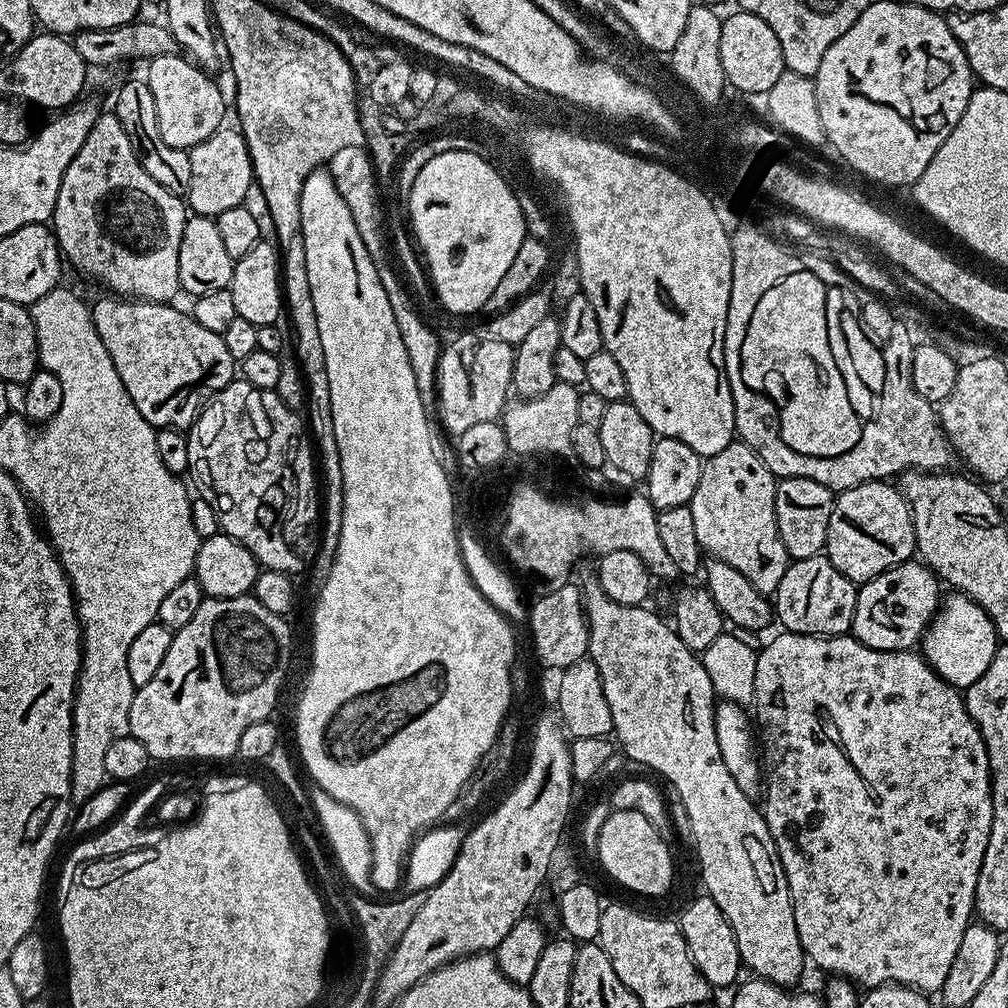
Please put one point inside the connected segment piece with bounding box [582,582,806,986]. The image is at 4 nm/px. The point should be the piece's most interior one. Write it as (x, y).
(663, 709)

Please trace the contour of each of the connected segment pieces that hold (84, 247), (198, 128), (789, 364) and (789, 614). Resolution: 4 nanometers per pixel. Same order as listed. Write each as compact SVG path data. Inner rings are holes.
M108 110L105 116L104 113L97 115L90 134L86 134L86 142L82 142L82 150L78 150L74 162L66 166L50 224L63 259L67 263L69 260L90 279L105 284L109 293L121 298L149 300L152 304L167 304L182 292L178 278L178 246L182 246L182 230L189 215L181 197L166 190L166 186L158 186L158 182L146 174L122 122L115 111Z
M175 54L149 59L146 82L150 86L150 94L154 94L154 111L158 114L158 134L162 134L162 142L166 142L166 146L190 150L198 146L198 142L206 142L206 138L225 123L224 92L208 77L211 75L203 67L197 66L191 59L183 60L181 56Z
M801 268L793 270L784 280L767 291L760 299L758 320L754 324L762 326L776 326L770 328L770 372L766 372L766 380L774 390L768 393L773 399L780 417L780 437L792 450L800 454L810 454L811 457L836 457L848 453L857 445L861 437L863 421L852 410L846 393L844 379L836 367L830 350L828 334L830 329L826 320L826 288L827 283L816 273Z
M826 554L792 560L774 593L774 616L780 628L803 636L843 636L851 633L857 585L830 562Z

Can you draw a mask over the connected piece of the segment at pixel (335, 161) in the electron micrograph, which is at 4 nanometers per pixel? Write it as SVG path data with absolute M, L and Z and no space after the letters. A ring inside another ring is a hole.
M346 146L344 149L338 150L338 154L334 154L331 160L327 161L326 168L332 174L334 186L338 186L338 194L342 194L346 206L350 206L350 214L354 214L358 234L362 234L362 242L366 242L366 250L370 250L370 258L379 265L380 276L384 280L384 289L390 298L394 318L400 327L402 342L406 342L406 354L410 354L414 382L418 382L418 394L422 394L422 406L429 410L435 409L438 404L438 377L442 347L437 336L437 329L424 324L423 318L416 313L416 308L412 305L413 297L410 295L409 289L402 283L397 269L395 267L392 269L390 265L384 264L388 260L388 252L384 249L384 236L380 233L380 204L376 201L378 181L376 172L372 169L372 160L368 156L368 149L367 147Z

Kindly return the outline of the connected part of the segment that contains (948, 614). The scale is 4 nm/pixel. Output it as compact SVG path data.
M948 594L936 609L936 615L924 631L922 655L926 663L942 677L947 684L957 690L967 690L971 684L978 682L982 674L986 674L986 666L994 662L994 654L998 647L998 637L994 630L994 622L968 596Z

